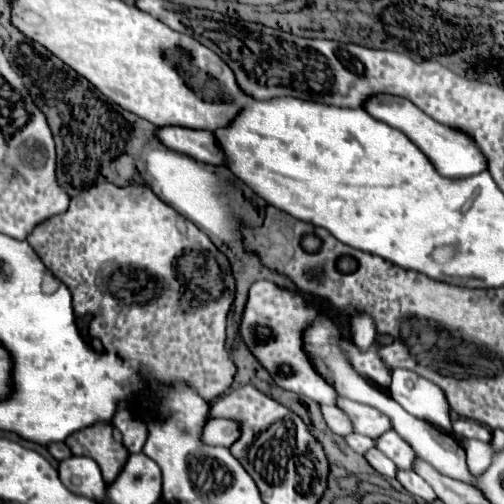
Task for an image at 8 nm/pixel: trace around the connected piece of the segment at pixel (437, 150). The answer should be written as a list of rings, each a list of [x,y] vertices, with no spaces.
[[[374,94],[364,102],[364,110],[376,120],[404,132],[426,154],[426,158],[436,166],[438,174],[444,178],[450,178],[450,180],[468,178],[468,176],[482,172],[488,166],[486,156],[480,152],[480,148],[470,136],[462,134],[460,130],[452,130],[448,126],[438,124],[436,120],[432,120],[428,114],[424,114],[418,106],[414,106],[406,98],[398,98],[390,94]]]

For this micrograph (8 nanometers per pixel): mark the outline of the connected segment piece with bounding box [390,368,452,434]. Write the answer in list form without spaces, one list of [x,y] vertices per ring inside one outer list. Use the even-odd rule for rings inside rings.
[[[398,368],[392,372],[390,396],[404,410],[408,410],[408,414],[430,422],[432,426],[446,434],[452,434],[452,421],[448,414],[448,402],[444,398],[444,392],[430,380],[410,370]]]

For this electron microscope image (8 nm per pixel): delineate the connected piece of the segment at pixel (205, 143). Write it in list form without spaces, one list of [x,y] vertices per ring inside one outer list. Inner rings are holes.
[[[184,126],[156,128],[156,138],[170,150],[186,154],[198,162],[224,164],[224,154],[210,130],[190,130]]]

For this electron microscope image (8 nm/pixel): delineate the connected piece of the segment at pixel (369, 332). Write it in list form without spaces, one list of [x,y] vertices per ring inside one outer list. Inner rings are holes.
[[[367,314],[354,316],[350,319],[350,328],[355,345],[361,351],[366,351],[374,342],[376,336],[376,328],[372,318]]]

